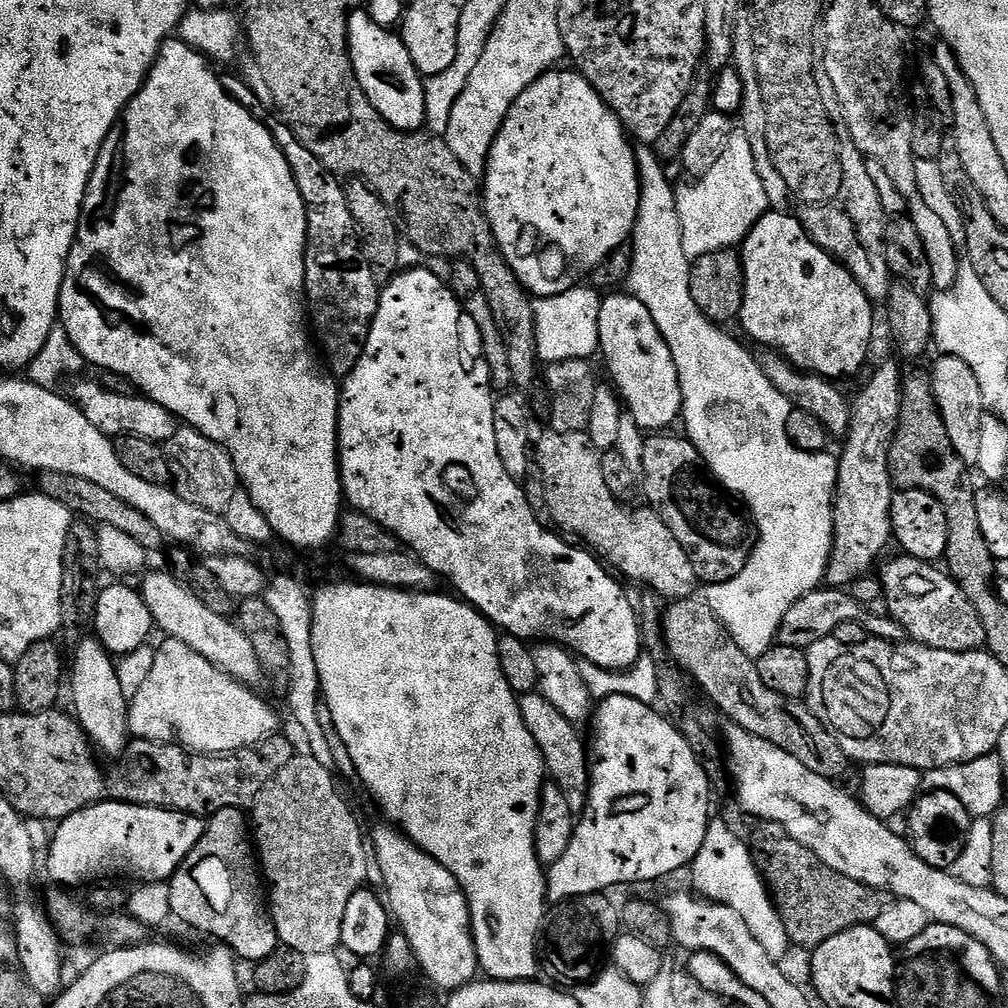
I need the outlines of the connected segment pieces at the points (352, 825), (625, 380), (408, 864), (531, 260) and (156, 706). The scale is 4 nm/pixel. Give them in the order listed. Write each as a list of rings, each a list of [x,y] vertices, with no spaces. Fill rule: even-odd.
[[[294,754],[270,782],[256,795],[256,800],[250,806],[250,832],[254,837],[254,851],[258,857],[258,867],[262,873],[263,883],[266,885],[266,899],[268,907],[272,913],[272,921],[276,927],[276,933],[281,945],[290,950],[298,950],[305,958],[314,954],[335,953],[341,947],[342,922],[346,913],[346,904],[354,894],[365,887],[364,879],[368,876],[368,864],[370,868],[370,852],[366,847],[366,832],[360,829],[360,824],[356,821],[356,816],[352,813],[352,808],[340,797],[340,792],[336,789],[334,773],[326,770],[325,767],[309,754]]]
[[[620,294],[605,295],[601,302],[599,355],[604,355],[608,372],[612,375],[611,383],[618,389],[627,415],[634,417],[636,425],[641,430],[671,429],[668,427],[681,419],[684,406],[674,356],[646,306],[632,295],[616,295]]]
[[[387,827],[378,829],[373,836],[371,833],[370,848],[374,853],[375,867],[376,864],[380,867],[383,895],[391,919],[400,923],[399,931],[409,940],[415,963],[428,975],[429,982],[451,994],[473,983],[480,967],[472,937],[468,899],[458,886],[458,878],[454,878],[446,866],[422,851],[399,828]]]
[[[553,70],[535,80],[514,102],[510,114],[506,114],[504,125],[494,138],[494,146],[488,155],[488,165],[482,177],[484,213],[492,227],[494,238],[498,242],[510,270],[514,270],[522,287],[536,298],[557,296],[577,287],[581,283],[580,276],[587,277],[598,266],[598,262],[602,262],[602,258],[606,258],[614,250],[625,247],[629,243],[640,205],[640,176],[636,169],[634,144],[628,133],[624,131],[623,124],[584,76],[575,70],[560,71]]]
[[[168,638],[165,644],[155,649],[153,668],[146,677],[146,682],[130,700],[128,706],[129,729],[160,728],[161,737],[174,738],[175,743],[192,754],[227,754],[240,748],[251,748],[266,736],[277,731],[276,716],[268,709],[260,696],[255,696],[249,685],[225,674],[218,666],[206,662],[202,654],[190,650],[182,642]]]

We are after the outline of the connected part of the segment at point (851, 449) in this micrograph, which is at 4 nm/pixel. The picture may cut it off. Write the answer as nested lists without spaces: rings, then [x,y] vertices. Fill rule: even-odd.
[[[884,364],[851,401],[852,418],[844,449],[838,452],[836,495],[832,497],[832,553],[826,573],[831,587],[844,590],[858,578],[869,575],[872,563],[885,555],[884,547],[892,540],[890,506],[894,485],[888,451],[900,425],[903,397],[902,368]]]

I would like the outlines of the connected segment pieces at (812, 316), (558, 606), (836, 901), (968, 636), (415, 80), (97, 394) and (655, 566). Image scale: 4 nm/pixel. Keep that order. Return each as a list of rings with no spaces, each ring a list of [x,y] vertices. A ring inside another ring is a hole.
[[[775,210],[767,212],[743,240],[742,259],[744,261],[744,301],[738,317],[738,324],[744,327],[744,332],[750,339],[765,344],[763,346],[765,349],[783,356],[785,360],[789,360],[800,371],[813,376],[826,376],[833,382],[839,381],[839,376],[854,375],[867,362],[868,347],[872,344],[872,308],[874,308],[874,301],[865,294],[862,286],[858,286],[856,279],[846,271],[840,261],[834,259],[831,254],[822,250],[809,238],[808,231],[797,222],[795,216]]]
[[[427,266],[401,271],[383,285],[380,305],[366,346],[362,350],[362,358],[358,358],[352,373],[343,377],[340,389],[340,417],[336,434],[343,499],[347,503],[349,500],[352,503],[349,505],[355,511],[374,518],[374,522],[381,524],[386,531],[393,532],[397,541],[417,556],[430,571],[435,572],[437,577],[444,579],[445,576],[457,588],[455,591],[477,612],[481,612],[501,633],[517,636],[525,642],[551,642],[561,645],[575,653],[580,660],[588,660],[592,664],[610,669],[611,672],[627,670],[633,667],[642,655],[637,605],[632,605],[632,600],[624,593],[623,586],[616,584],[617,577],[612,577],[608,573],[611,571],[591,551],[561,538],[555,531],[541,526],[538,518],[534,518],[527,491],[522,487],[521,481],[515,480],[506,470],[506,466],[502,466],[502,458],[498,458],[498,442],[494,442],[496,400],[490,370],[483,355],[476,353],[475,356],[474,353],[468,352],[464,356],[464,344],[460,341],[460,320],[462,321],[462,309],[451,287],[432,274]]]
[[[757,823],[750,832],[750,849],[780,912],[786,934],[796,948],[814,950],[822,946],[826,938],[842,934],[842,930],[859,924],[875,925],[878,914],[882,914],[890,902],[889,893],[854,882],[854,878],[846,878],[838,874],[838,870],[830,870],[830,866],[823,864],[780,824]]]
[[[903,554],[887,560],[878,578],[888,599],[888,616],[898,621],[915,643],[955,652],[975,652],[985,647],[978,610],[943,567]]]
[[[367,10],[353,11],[348,17],[348,53],[352,69],[374,110],[399,132],[418,132],[425,127],[424,80],[410,58],[403,39],[379,24]]]
[[[96,378],[78,381],[72,392],[70,391],[70,399],[90,422],[90,426],[94,426],[103,436],[109,438],[137,436],[160,446],[174,435],[178,427],[176,415],[158,402],[148,399],[143,394],[123,396],[111,393],[110,390],[104,389]]]
[[[545,430],[540,441],[534,444],[534,464],[540,467],[538,480],[544,485],[552,523],[561,533],[569,532],[564,534],[577,536],[572,537],[577,541],[585,540],[580,542],[587,545],[605,565],[617,564],[621,577],[629,576],[645,584],[648,590],[665,601],[687,600],[697,595],[694,566],[678,538],[670,534],[666,522],[662,522],[651,507],[643,506],[631,512],[628,509],[631,507],[622,506],[621,501],[610,494],[602,478],[600,456],[590,447],[587,432]]]

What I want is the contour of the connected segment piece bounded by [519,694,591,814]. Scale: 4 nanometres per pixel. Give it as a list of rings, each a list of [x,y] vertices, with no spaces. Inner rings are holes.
[[[529,694],[519,697],[522,710],[522,722],[526,722],[526,730],[534,734],[534,742],[538,742],[538,750],[544,759],[544,766],[551,783],[557,784],[566,795],[566,802],[573,814],[583,813],[588,804],[588,786],[591,780],[588,752],[576,734],[577,725],[571,724],[546,698],[539,694]]]

